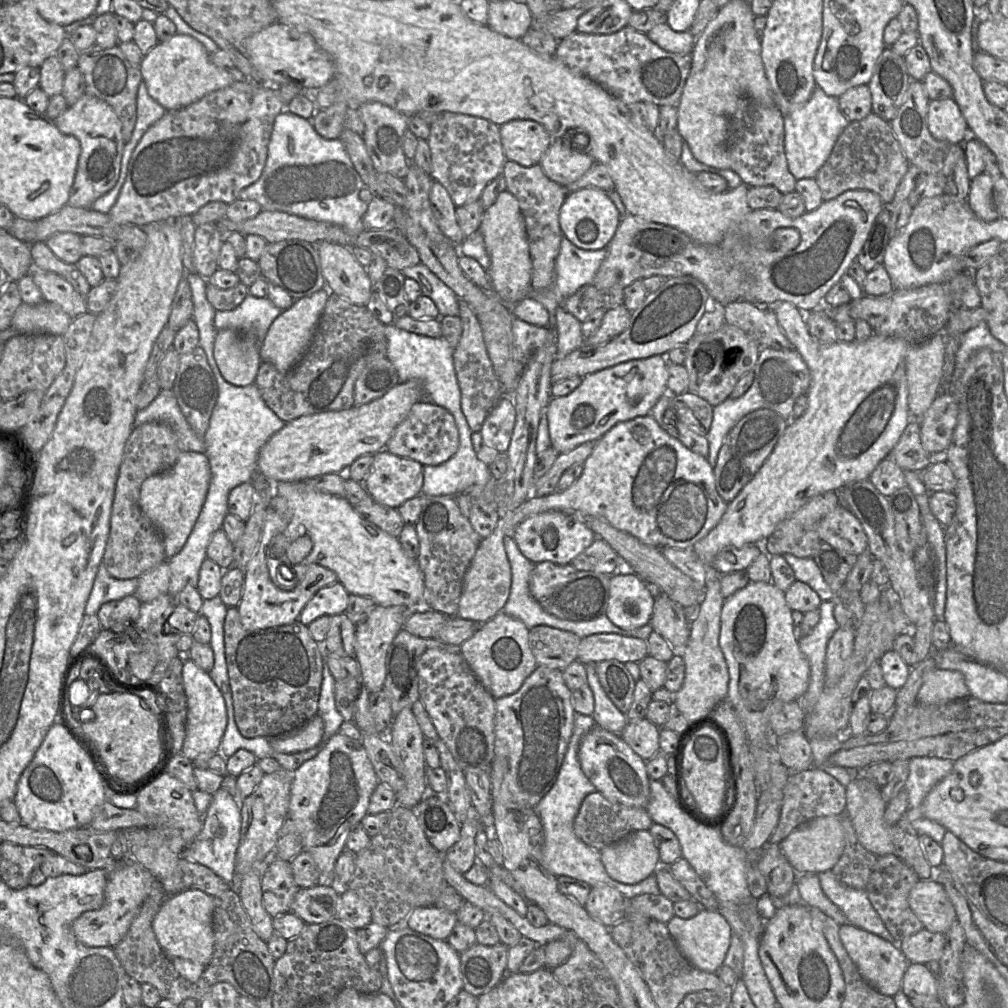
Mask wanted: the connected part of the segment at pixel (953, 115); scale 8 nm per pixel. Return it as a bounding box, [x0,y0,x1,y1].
[928,98,970,144]

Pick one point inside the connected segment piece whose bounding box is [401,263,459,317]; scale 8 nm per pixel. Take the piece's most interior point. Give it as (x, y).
(445, 299)

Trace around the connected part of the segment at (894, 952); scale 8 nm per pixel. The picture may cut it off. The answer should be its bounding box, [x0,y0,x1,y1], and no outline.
[839,924,909,996]

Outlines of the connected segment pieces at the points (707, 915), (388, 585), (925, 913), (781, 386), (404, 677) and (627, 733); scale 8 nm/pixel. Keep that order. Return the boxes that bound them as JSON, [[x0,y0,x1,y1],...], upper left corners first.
[[666,908,733,973],[269,481,425,608],[909,879,957,934],[706,346,810,468],[384,628,461,719],[620,718,660,761]]

